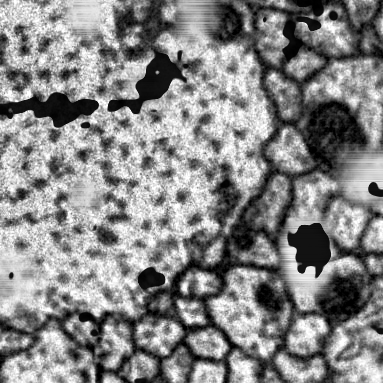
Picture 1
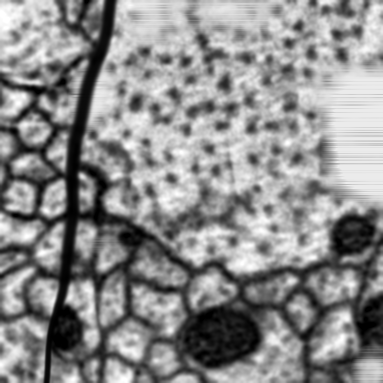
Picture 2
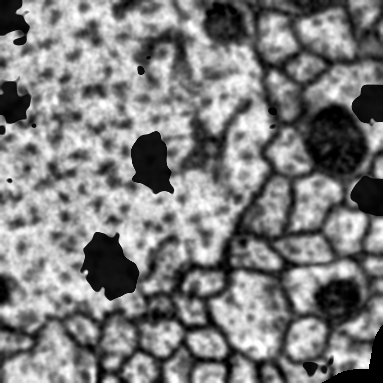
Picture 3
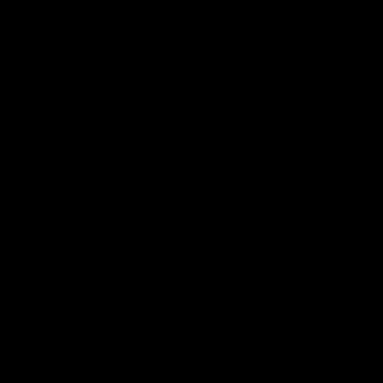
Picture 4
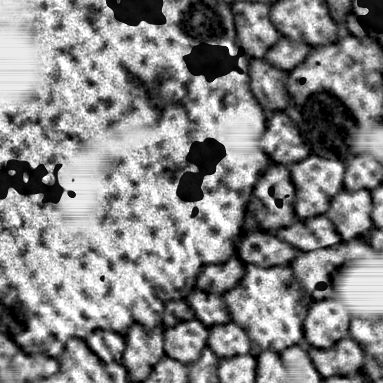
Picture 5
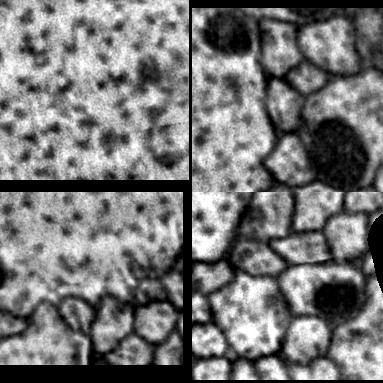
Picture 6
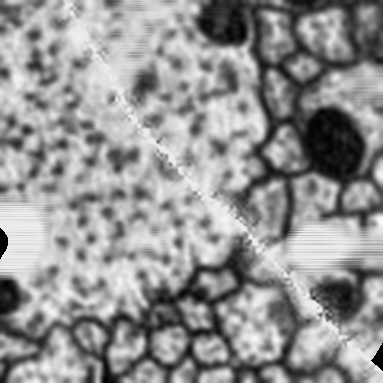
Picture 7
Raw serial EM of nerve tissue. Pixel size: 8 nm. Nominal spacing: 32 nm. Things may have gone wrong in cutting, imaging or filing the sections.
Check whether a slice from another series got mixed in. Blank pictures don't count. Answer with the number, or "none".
none

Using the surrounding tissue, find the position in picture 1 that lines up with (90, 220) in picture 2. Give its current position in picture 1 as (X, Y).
(229, 275)

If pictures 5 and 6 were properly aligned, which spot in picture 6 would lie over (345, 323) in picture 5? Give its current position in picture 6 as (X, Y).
(324, 341)

